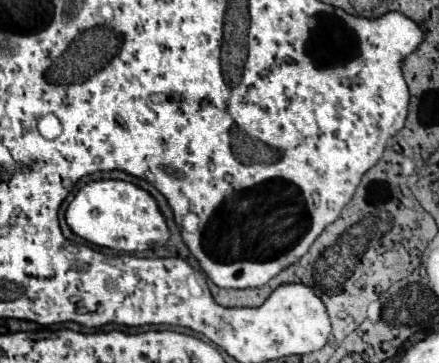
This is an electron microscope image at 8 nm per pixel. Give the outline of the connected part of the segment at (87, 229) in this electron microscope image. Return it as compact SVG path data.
M97 180L83 186L69 204L65 220L73 234L81 236L83 240L119 252L143 252L163 246L169 238L165 218L159 212L153 196L123 180Z

